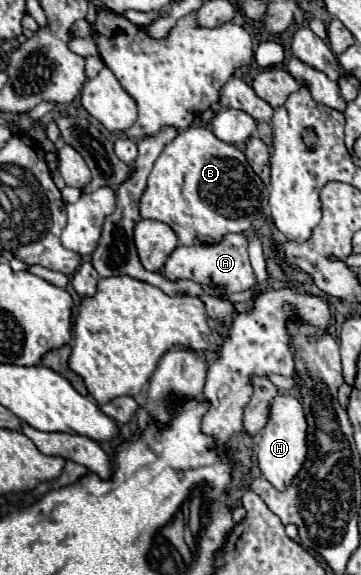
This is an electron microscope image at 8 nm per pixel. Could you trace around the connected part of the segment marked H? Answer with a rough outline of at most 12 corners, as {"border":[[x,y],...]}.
{"border":[[281,393],[257,443],[263,477],[287,489],[307,457],[299,399]]}

